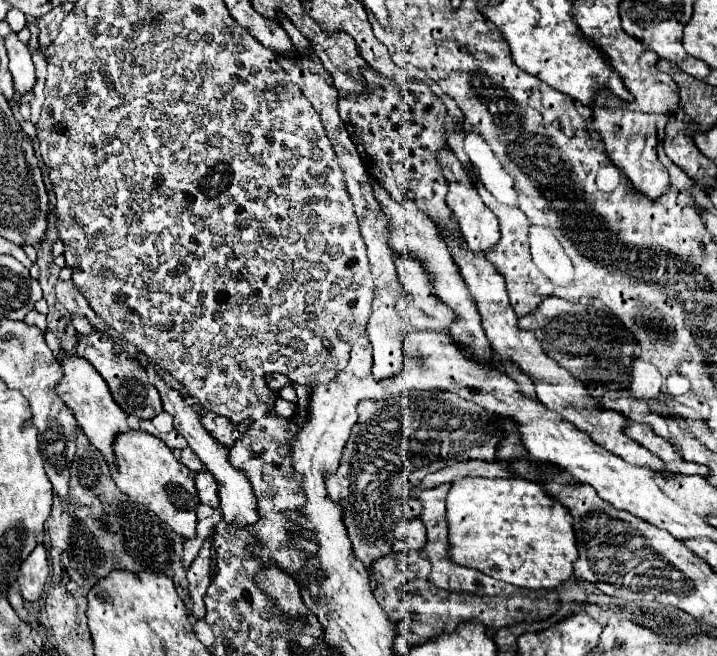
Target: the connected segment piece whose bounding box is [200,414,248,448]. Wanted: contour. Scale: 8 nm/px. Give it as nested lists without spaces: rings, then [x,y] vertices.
[[[204,414],[200,422],[210,432],[210,436],[220,446],[226,446],[226,448],[230,448],[238,440],[238,436],[242,436],[248,428],[248,424],[232,424],[224,416],[210,416],[210,414]]]

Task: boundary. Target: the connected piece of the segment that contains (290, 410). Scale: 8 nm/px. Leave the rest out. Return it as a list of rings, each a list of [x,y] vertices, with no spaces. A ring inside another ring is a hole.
[[[280,398],[274,410],[276,410],[276,414],[278,414],[278,416],[282,416],[282,418],[292,418],[292,416],[296,414],[296,410],[298,410],[298,408],[296,408],[296,404],[286,402],[286,400],[282,400],[282,398]]]

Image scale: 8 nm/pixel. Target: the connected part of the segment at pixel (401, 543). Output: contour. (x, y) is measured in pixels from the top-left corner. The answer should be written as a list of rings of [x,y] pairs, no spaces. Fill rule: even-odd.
[[[406,518],[400,520],[394,530],[394,544],[392,549],[397,553],[408,550],[422,550],[426,546],[426,528],[420,518]]]

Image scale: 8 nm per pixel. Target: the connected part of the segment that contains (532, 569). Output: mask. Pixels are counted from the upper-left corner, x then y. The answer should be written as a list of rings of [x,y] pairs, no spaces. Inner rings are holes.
[[[518,476],[456,480],[446,496],[446,520],[450,530],[448,540],[452,546],[452,560],[460,566],[476,568],[496,580],[528,590],[554,590],[574,574],[578,548],[570,510],[530,480]]]

